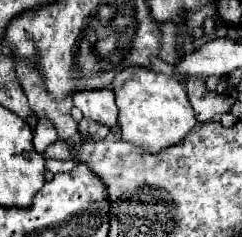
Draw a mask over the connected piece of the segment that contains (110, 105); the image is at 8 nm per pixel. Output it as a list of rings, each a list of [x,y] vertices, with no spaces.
[[[110,88],[102,90],[76,90],[72,94],[72,102],[76,108],[82,110],[82,114],[94,122],[116,126],[118,122],[118,110],[114,102],[114,92]]]

